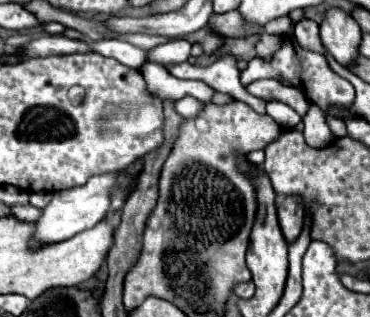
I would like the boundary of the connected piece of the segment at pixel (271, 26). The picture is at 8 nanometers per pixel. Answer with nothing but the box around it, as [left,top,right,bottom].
[265,16,292,34]

